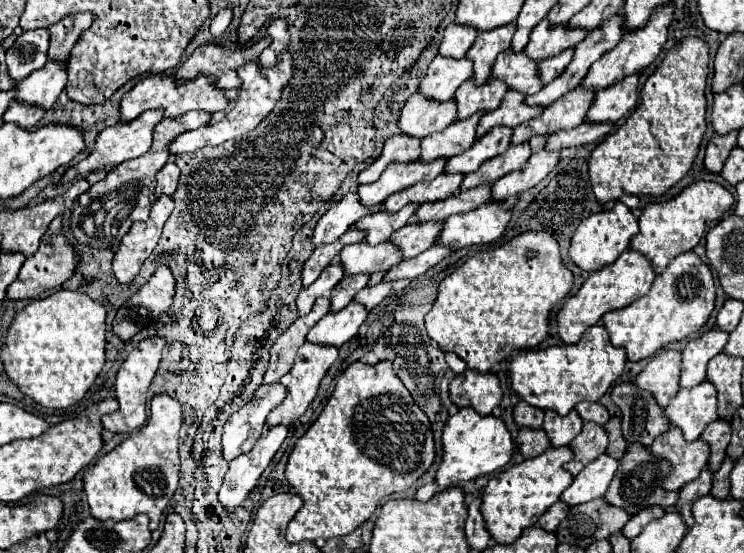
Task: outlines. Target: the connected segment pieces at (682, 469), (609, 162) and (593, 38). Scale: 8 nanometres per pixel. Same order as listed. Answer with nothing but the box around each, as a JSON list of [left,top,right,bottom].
[[650,428,710,490],[588,38,708,204],[526,14,624,106]]

